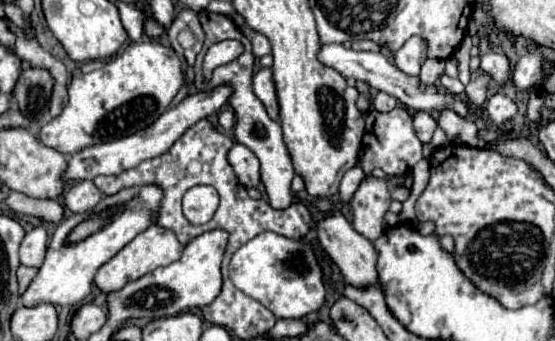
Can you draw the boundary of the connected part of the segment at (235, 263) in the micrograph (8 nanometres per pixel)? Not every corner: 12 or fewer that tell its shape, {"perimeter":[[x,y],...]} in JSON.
{"perimeter":[[264,231],[230,261],[232,283],[278,319],[326,299],[314,249]]}

